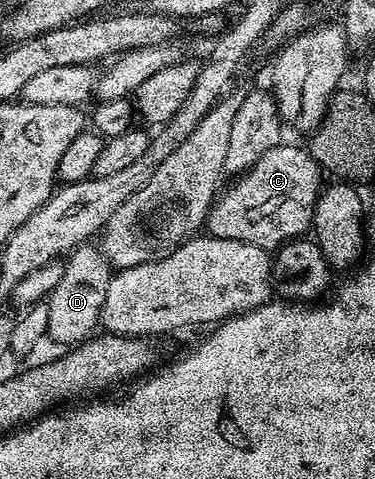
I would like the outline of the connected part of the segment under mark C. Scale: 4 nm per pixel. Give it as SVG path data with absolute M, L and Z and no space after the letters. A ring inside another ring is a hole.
M275 146L265 152L250 170L244 171L234 181L236 183L227 192L224 190L211 204L211 212L207 214L205 224L205 231L208 236L216 239L245 241L249 245L275 249L289 239L306 236L312 230L319 192L325 186L325 172L319 166L318 161L311 156L311 152L306 146Z

